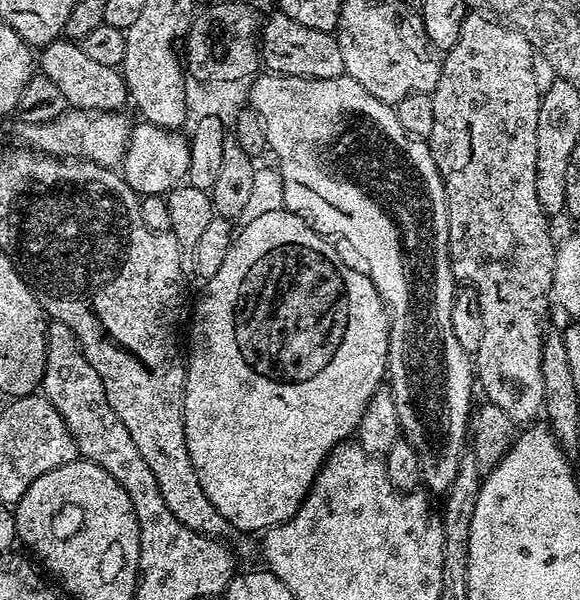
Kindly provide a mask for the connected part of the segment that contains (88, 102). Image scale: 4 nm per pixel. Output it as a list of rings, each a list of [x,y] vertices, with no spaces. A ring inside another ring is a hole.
[[[64,37],[40,48],[39,71],[51,77],[51,81],[59,85],[59,93],[63,93],[66,104],[79,111],[121,111],[129,99],[125,76],[118,68],[87,57],[81,46]]]

